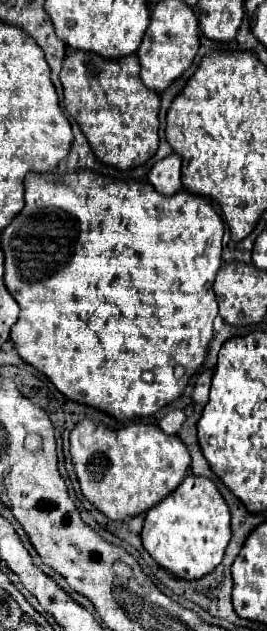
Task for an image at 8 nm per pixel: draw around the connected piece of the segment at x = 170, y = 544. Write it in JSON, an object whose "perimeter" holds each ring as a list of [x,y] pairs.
{"perimeter":[[[187,475],[183,483],[145,515],[141,531],[143,547],[167,571],[181,579],[199,579],[211,573],[223,559],[231,539],[231,515],[217,487],[197,475]]]}

